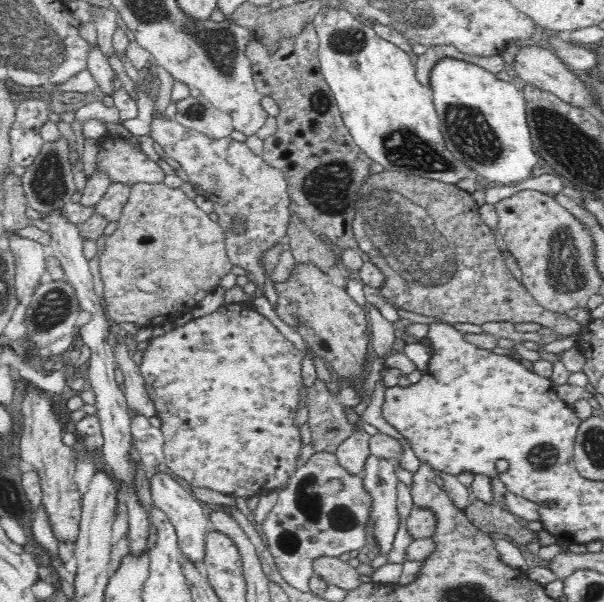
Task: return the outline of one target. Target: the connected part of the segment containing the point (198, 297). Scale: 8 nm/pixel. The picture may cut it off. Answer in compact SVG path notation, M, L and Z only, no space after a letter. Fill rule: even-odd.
M164 183L133 184L128 203L117 220L117 228L105 240L104 250L99 256L99 271L104 282L104 308L108 316L116 324L128 324L136 326L136 330L144 330L144 326L172 322L196 310L200 301L220 287L222 278L234 268L226 248L229 232L200 210L180 187L169 188Z

